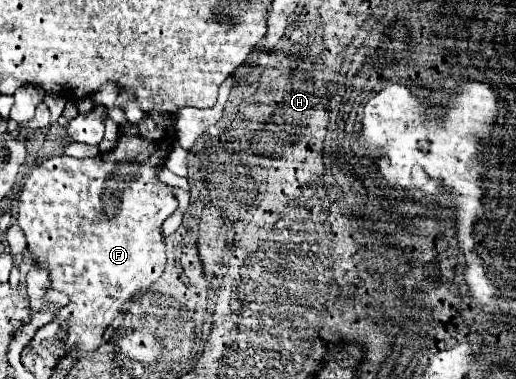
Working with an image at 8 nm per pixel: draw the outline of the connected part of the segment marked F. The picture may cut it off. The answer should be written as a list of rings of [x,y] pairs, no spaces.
[[[146,112],[138,124],[120,124],[120,138],[114,150],[86,160],[66,155],[53,157],[38,164],[26,178],[18,224],[26,234],[32,260],[48,268],[52,284],[58,288],[64,286],[70,296],[70,304],[56,314],[62,320],[62,328],[68,330],[66,350],[76,346],[80,354],[94,352],[110,322],[138,298],[142,288],[148,288],[162,276],[166,266],[162,224],[174,214],[178,202],[174,188],[158,178],[158,166],[164,164],[174,140],[174,116],[170,112]]]

